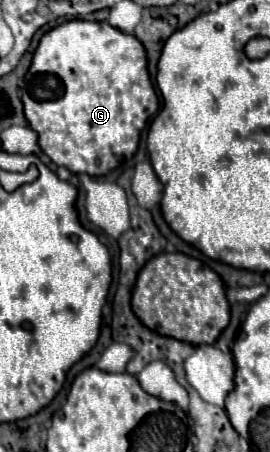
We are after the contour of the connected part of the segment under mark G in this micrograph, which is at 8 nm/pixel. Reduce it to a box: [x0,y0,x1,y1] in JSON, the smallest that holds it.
[24,20,160,176]

